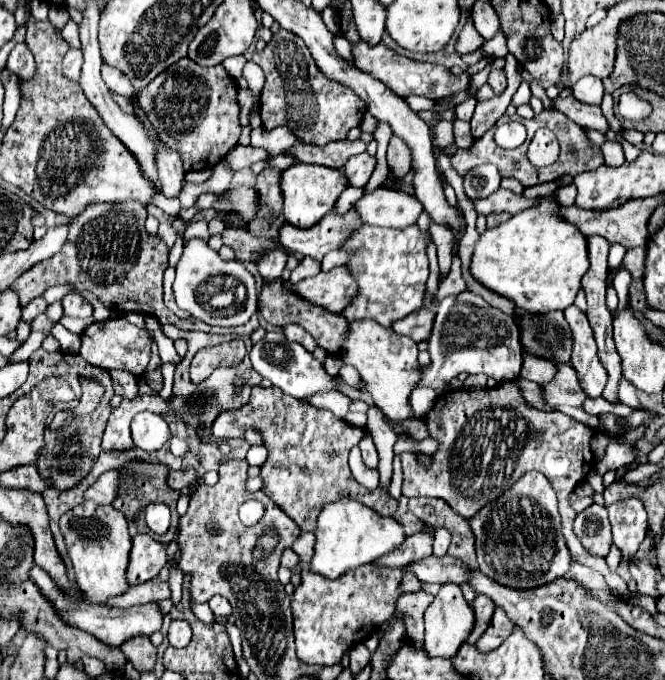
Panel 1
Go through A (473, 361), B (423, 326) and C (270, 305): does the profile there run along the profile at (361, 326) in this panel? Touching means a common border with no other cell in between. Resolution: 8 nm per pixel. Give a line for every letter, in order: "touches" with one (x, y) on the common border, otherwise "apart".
A: touches (419, 376)
B: touches (404, 334)
C: touches (343, 337)

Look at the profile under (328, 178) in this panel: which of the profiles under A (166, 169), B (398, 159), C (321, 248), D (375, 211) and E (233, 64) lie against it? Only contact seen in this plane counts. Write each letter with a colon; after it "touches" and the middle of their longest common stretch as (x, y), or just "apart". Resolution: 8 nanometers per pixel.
A: apart
B: apart
C: touches (313, 224)
D: apart
E: apart

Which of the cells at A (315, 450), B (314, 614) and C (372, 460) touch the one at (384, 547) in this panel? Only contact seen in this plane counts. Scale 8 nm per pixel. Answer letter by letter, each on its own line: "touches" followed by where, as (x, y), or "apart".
A: touches (337, 500)
B: touches (339, 576)
C: apart

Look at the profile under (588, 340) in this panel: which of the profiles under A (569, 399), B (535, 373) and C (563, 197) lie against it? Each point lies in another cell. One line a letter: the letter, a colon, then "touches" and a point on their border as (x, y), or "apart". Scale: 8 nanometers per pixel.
A: touches (579, 380)
B: apart
C: apart

